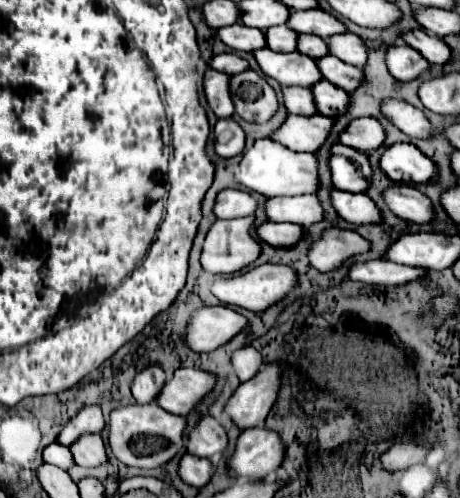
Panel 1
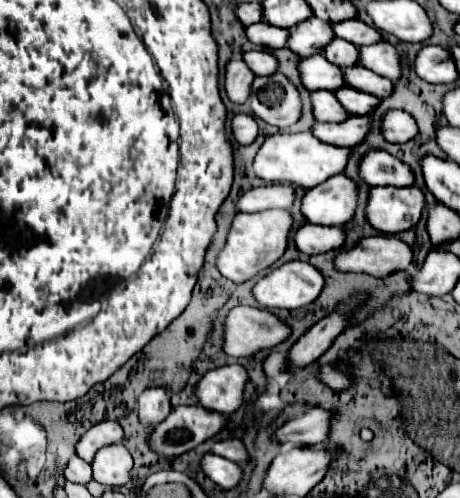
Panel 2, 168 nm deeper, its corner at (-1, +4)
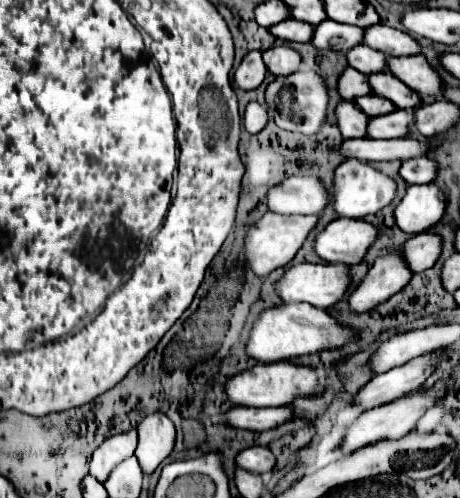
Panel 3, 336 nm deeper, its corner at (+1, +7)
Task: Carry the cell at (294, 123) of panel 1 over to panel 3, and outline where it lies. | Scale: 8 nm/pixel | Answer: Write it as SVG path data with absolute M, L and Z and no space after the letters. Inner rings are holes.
M396 108L390 114L374 116L368 120L368 138L404 138L412 124L414 116Z

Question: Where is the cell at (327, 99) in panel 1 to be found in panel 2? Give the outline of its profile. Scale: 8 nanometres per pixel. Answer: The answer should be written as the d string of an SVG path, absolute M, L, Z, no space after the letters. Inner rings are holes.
M340 87L336 93L338 101L346 107L346 111L350 111L350 115L368 115L378 107L378 99L374 95L362 93L358 89L352 87Z

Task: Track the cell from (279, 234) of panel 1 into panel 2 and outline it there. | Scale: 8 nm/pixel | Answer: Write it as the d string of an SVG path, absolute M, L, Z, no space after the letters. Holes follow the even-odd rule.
M304 223L294 233L294 241L302 253L318 255L318 253L340 249L346 241L346 233L342 227L324 227L324 225Z

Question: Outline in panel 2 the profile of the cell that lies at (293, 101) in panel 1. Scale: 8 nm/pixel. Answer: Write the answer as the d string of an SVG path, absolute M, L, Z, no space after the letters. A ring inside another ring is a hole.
M314 91L312 93L314 117L322 123L342 123L350 117L350 113L340 105L332 91Z

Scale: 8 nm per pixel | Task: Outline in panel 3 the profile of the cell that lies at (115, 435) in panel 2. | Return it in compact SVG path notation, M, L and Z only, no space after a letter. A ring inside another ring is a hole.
M126 430L120 434L112 434L108 436L92 454L90 460L90 474L94 478L98 478L100 482L104 482L110 474L110 470L120 464L122 460L130 458L136 450L136 430Z

